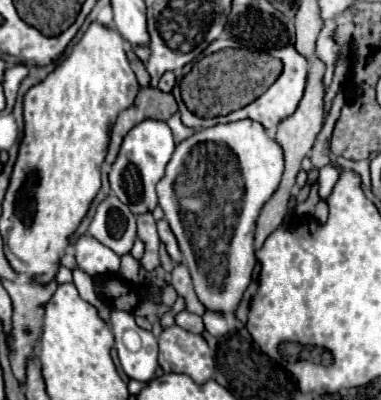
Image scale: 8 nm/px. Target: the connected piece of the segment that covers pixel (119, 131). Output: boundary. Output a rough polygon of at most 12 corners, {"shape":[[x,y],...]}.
{"shape":[[140,89],[118,115],[106,165],[114,163],[124,135],[142,119],[166,121],[176,111],[172,93]]}

